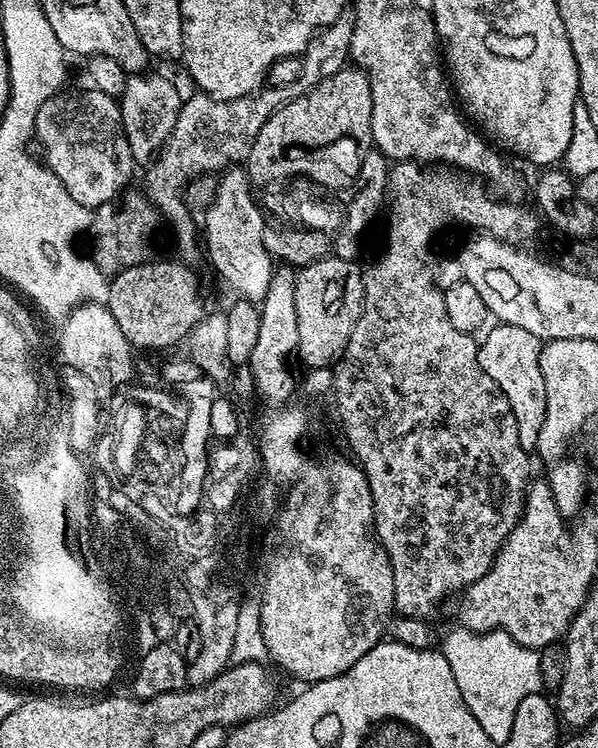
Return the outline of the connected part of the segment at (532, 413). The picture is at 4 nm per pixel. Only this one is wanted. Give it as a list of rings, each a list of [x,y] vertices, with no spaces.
[[[497,323],[495,327],[489,327],[483,333],[484,341],[479,341],[476,357],[482,370],[486,370],[498,390],[502,390],[506,402],[510,402],[510,410],[514,410],[518,442],[522,442],[524,448],[532,450],[538,442],[538,430],[542,430],[542,418],[546,414],[546,382],[540,365],[542,344],[534,334],[519,326]]]

